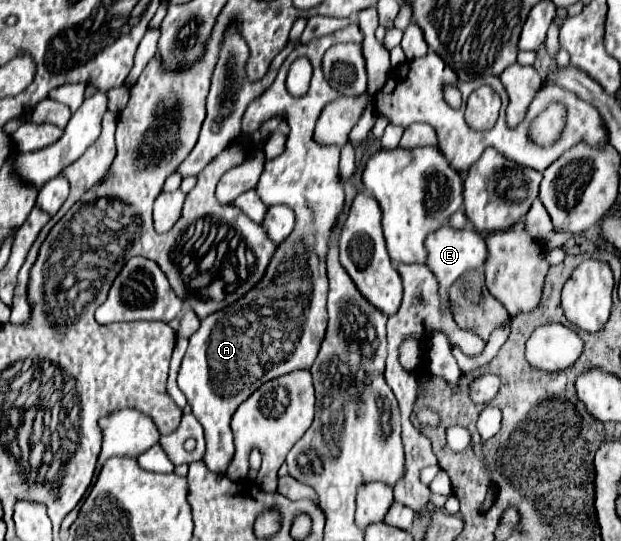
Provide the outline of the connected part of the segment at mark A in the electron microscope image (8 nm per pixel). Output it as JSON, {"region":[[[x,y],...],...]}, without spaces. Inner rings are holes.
{"region":[[[354,22],[346,30],[338,30],[298,46],[282,64],[274,84],[262,96],[252,100],[244,114],[244,126],[252,126],[252,122],[260,126],[274,114],[284,116],[290,124],[286,150],[278,158],[266,162],[256,192],[266,202],[280,202],[292,208],[296,214],[296,230],[290,234],[290,238],[278,244],[264,278],[258,286],[254,286],[254,290],[232,306],[202,320],[198,332],[190,336],[190,346],[178,372],[178,386],[188,398],[188,404],[192,406],[192,412],[206,434],[204,462],[212,472],[218,474],[226,472],[234,456],[230,418],[236,408],[264,382],[292,370],[310,368],[324,340],[328,324],[326,242],[328,230],[334,226],[344,208],[344,190],[338,178],[340,150],[316,144],[312,132],[324,106],[338,98],[338,92],[332,90],[324,80],[320,66],[324,52],[336,42],[360,44],[362,32],[358,24]],[[300,56],[306,56],[312,62],[314,76],[310,90],[296,98],[286,90],[286,74],[288,66]]]}

